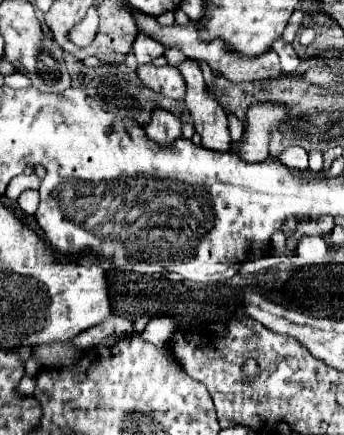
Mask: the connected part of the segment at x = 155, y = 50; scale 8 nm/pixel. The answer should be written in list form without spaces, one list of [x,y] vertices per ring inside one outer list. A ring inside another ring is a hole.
[[[139,33],[135,43],[133,43],[133,53],[135,53],[139,63],[151,63],[153,59],[157,59],[157,57],[161,57],[165,53],[165,47],[159,41]]]

